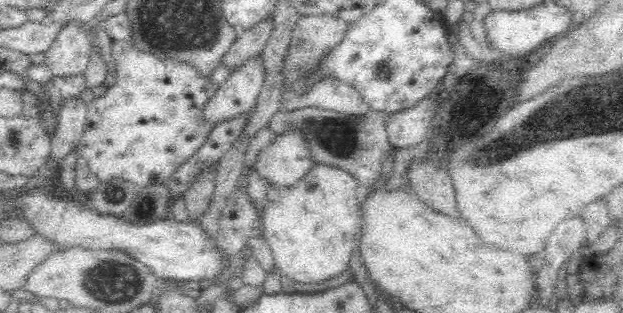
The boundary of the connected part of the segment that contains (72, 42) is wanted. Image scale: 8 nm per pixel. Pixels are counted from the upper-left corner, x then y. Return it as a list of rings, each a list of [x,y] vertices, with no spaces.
[[[69,23],[53,41],[49,50],[44,52],[44,64],[48,66],[54,77],[83,77],[89,64],[91,45],[87,33],[80,28],[81,23]]]

